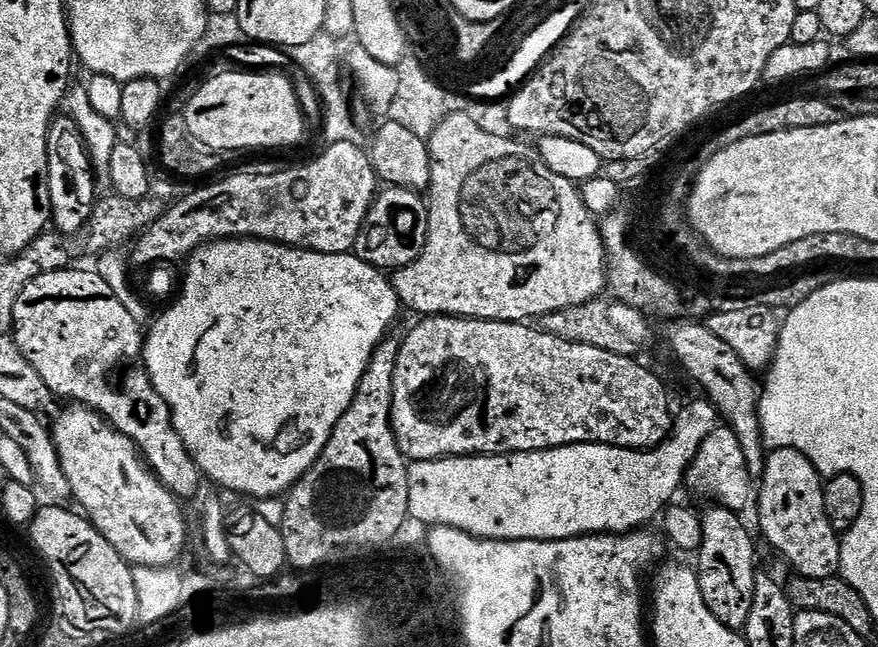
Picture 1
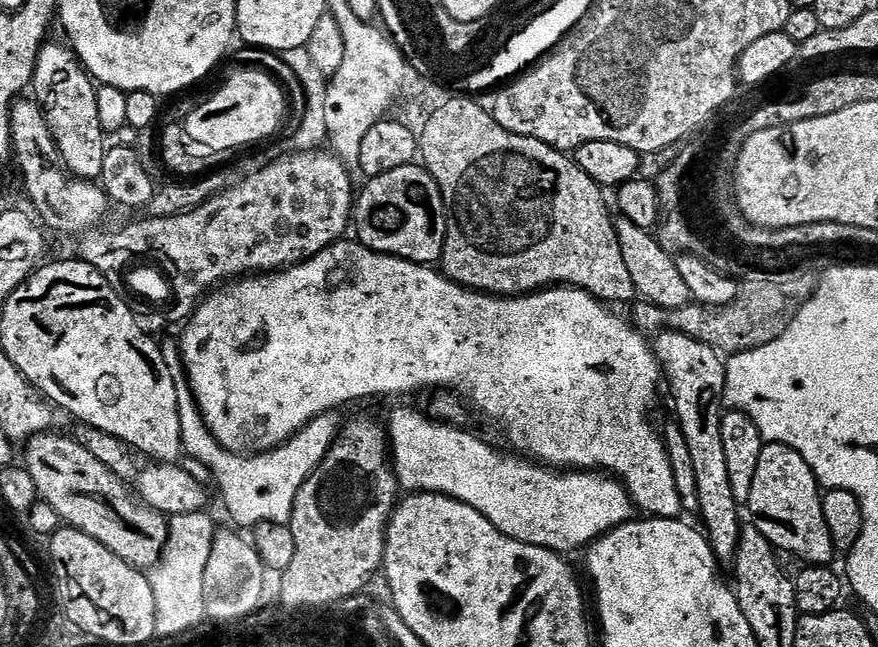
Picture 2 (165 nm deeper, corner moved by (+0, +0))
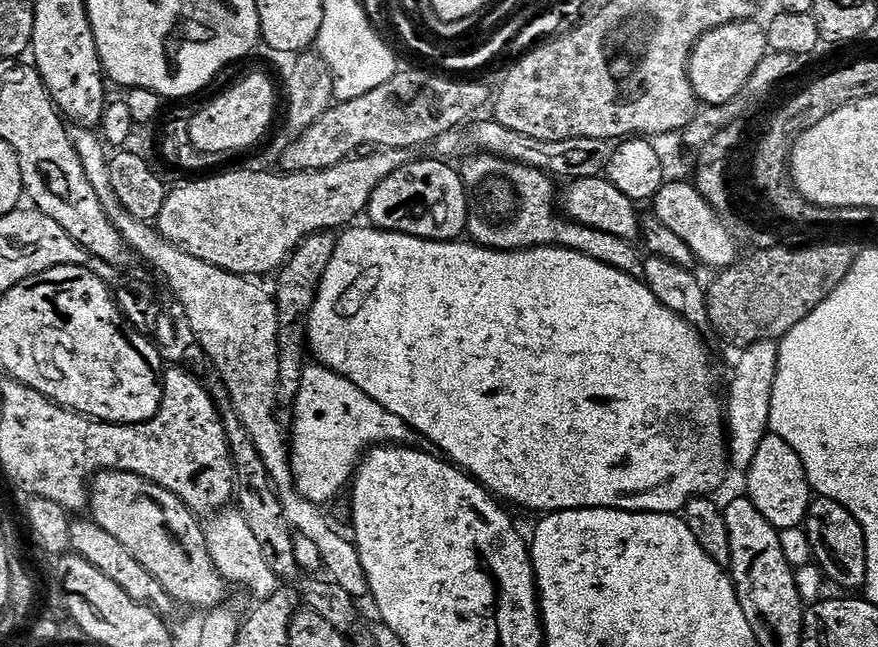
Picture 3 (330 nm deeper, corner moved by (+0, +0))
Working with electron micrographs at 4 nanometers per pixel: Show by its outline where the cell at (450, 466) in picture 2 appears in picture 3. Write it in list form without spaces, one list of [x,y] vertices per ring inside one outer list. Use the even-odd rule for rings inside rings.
[[[316,362],[305,367],[294,399],[296,409],[290,426],[293,476],[297,490],[319,506],[327,506],[340,488],[349,487],[362,457],[373,446],[381,442],[408,442],[414,436],[398,414],[390,414],[370,394],[358,390],[354,382]]]

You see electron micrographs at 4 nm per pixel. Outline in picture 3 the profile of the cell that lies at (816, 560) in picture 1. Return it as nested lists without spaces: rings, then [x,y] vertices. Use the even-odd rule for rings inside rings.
[[[770,434],[762,442],[762,446],[758,446],[758,454],[754,454],[754,462],[747,470],[746,479],[747,497],[773,527],[785,530],[784,528],[799,529],[803,525],[814,493],[808,484],[802,458],[798,458],[798,454],[794,454],[794,450],[790,450],[790,446],[782,442],[782,438]]]

